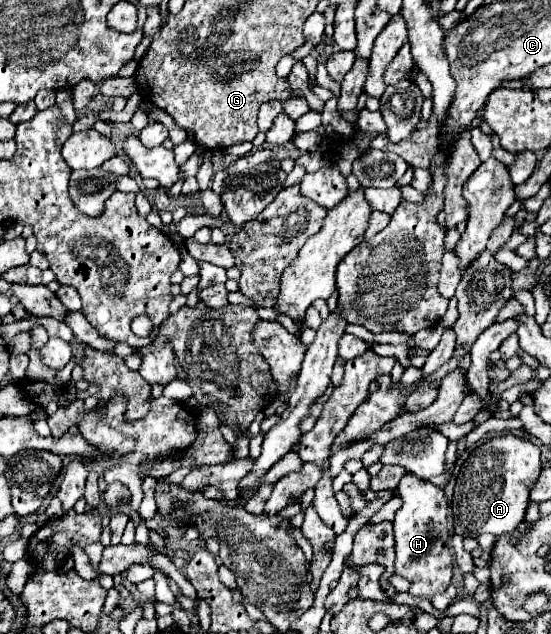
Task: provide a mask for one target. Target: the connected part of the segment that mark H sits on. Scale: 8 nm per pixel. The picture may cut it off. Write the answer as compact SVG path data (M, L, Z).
M406 473L396 487L398 496L404 501L402 509L394 519L396 537L396 575L406 577L412 587L410 593L416 597L434 597L446 591L452 580L452 554L448 547L448 503L442 489L432 483L424 483L412 473Z

